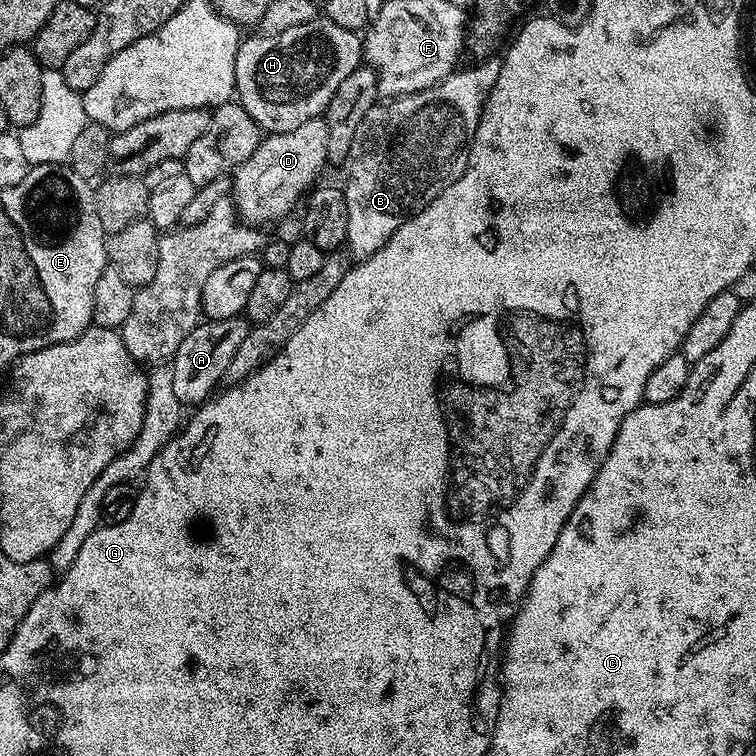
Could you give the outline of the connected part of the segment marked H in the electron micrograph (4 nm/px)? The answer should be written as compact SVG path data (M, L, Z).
M323 18L282 30L282 34L255 35L241 39L235 95L264 134L289 132L320 116L334 98L334 90L362 64L361 37Z

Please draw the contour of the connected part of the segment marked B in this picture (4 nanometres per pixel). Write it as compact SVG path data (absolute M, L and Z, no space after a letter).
M484 58L473 68L463 68L434 86L373 104L370 110L366 110L366 118L362 118L358 130L354 130L354 142L348 155L348 181L343 181L342 187L348 215L346 248L356 255L357 261L386 246L386 242L407 220L430 206L430 202L434 202L446 186L458 182L468 169L468 149L472 146L472 136L480 121L484 99L490 94L494 82L498 82L500 60Z

